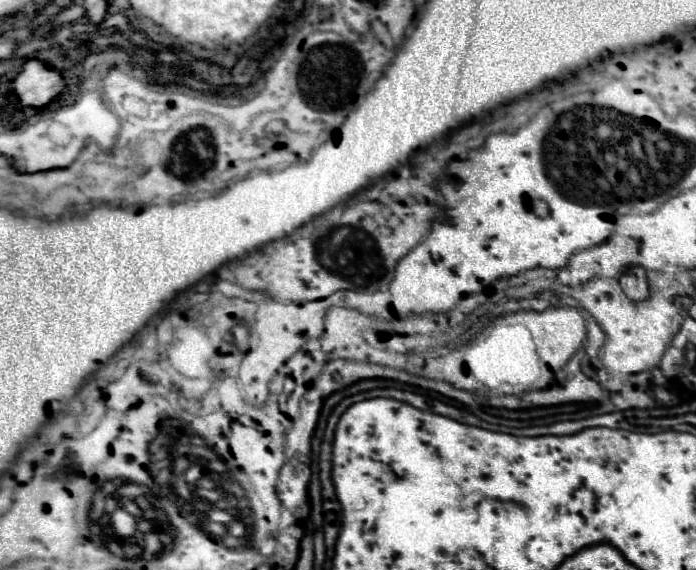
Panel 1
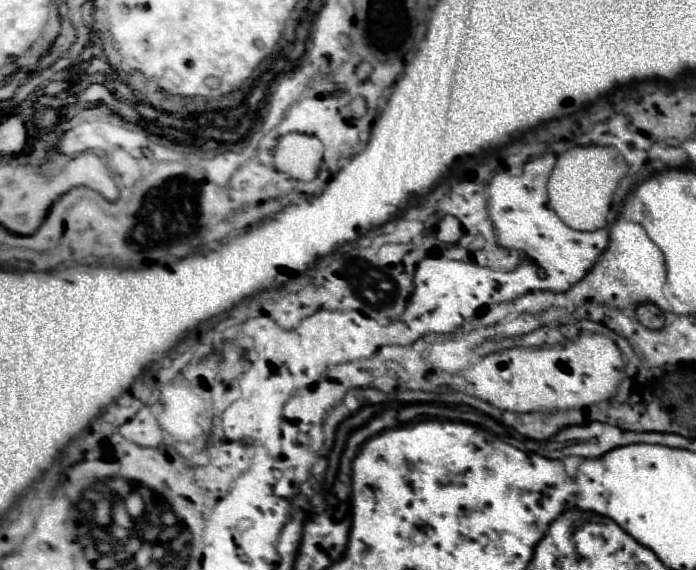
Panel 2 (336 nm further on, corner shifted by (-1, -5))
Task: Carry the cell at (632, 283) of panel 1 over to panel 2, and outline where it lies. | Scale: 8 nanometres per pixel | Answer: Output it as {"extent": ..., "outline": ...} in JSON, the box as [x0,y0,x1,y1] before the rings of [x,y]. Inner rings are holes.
{"extent":[636,303,664,329],"outline":[[[652,303],[638,305],[636,315],[638,315],[638,321],[648,329],[660,329],[664,325],[664,313]]]}

